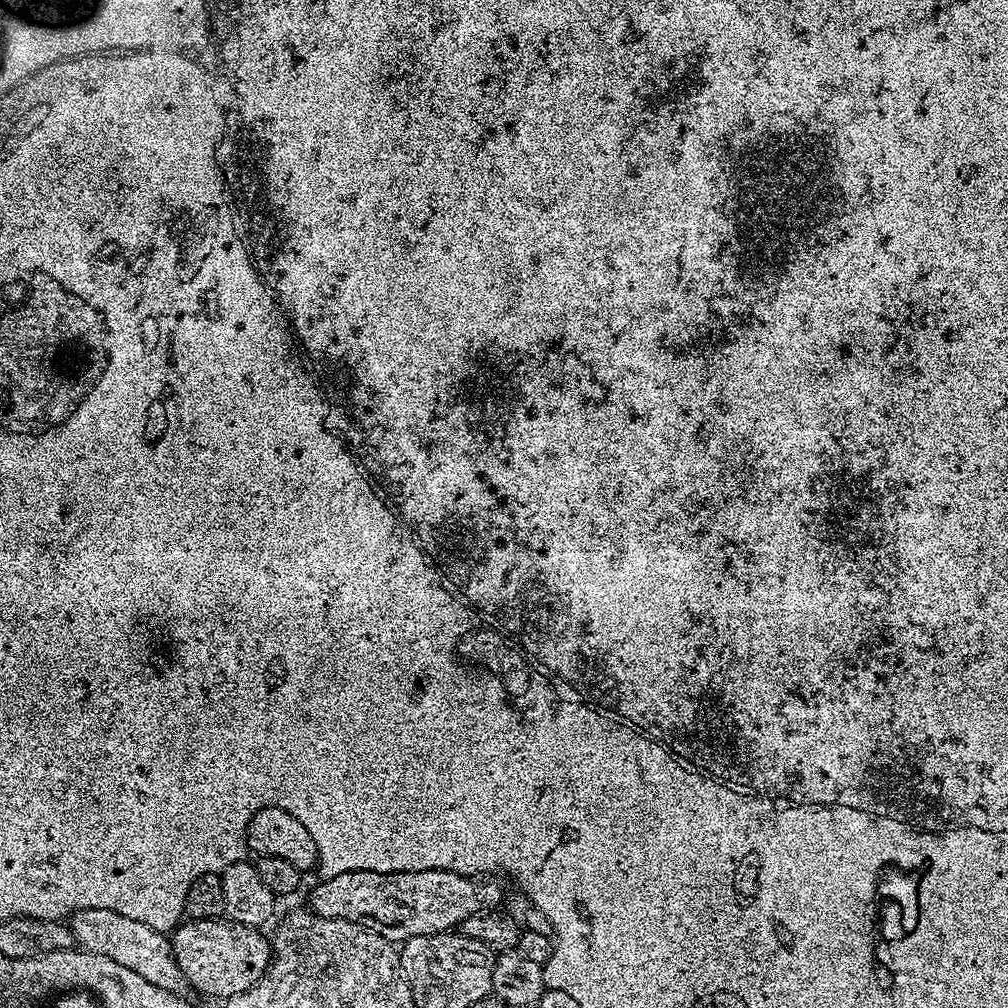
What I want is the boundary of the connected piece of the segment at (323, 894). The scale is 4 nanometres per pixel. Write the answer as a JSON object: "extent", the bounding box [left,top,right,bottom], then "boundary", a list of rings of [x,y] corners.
{"extent":[311,870,504,942],"boundary":[[[450,870],[417,872],[347,872],[328,876],[312,892],[311,911],[322,918],[354,922],[393,942],[438,936],[459,929],[466,918],[501,907],[504,888],[496,878],[454,874]]]}

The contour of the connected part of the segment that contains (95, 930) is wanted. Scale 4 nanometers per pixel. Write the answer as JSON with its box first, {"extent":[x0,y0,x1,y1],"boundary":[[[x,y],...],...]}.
{"extent":[70,908,189,993],"boundary":[[[82,908],[73,912],[70,927],[77,945],[85,952],[102,954],[102,958],[110,958],[110,962],[118,962],[118,966],[126,966],[126,970],[134,970],[134,974],[142,974],[146,982],[154,982],[167,992],[183,993],[189,982],[182,974],[172,953],[171,939],[163,932],[155,932],[146,922],[134,922],[134,918],[126,918],[122,914],[114,914],[114,910],[90,910]]]}

